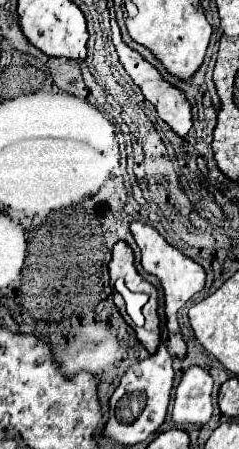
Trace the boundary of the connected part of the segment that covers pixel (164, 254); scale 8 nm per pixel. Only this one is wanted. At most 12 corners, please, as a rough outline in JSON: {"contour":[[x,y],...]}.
{"contour":[[131,223],[145,273],[165,291],[167,347],[185,357],[177,313],[205,287],[205,269],[157,229]]}

